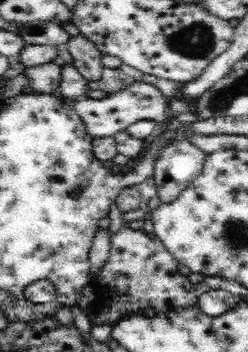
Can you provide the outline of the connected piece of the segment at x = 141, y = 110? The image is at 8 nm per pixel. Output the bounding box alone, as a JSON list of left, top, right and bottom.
[72,81,167,137]

